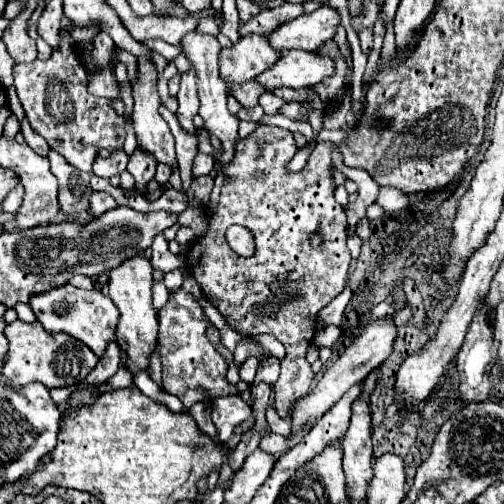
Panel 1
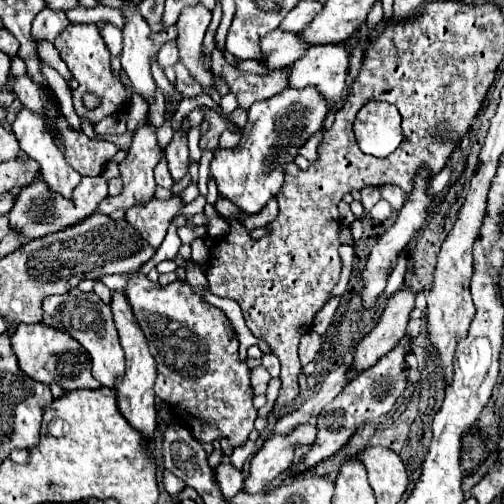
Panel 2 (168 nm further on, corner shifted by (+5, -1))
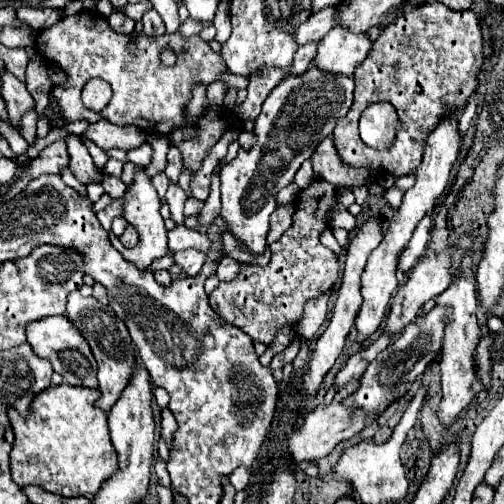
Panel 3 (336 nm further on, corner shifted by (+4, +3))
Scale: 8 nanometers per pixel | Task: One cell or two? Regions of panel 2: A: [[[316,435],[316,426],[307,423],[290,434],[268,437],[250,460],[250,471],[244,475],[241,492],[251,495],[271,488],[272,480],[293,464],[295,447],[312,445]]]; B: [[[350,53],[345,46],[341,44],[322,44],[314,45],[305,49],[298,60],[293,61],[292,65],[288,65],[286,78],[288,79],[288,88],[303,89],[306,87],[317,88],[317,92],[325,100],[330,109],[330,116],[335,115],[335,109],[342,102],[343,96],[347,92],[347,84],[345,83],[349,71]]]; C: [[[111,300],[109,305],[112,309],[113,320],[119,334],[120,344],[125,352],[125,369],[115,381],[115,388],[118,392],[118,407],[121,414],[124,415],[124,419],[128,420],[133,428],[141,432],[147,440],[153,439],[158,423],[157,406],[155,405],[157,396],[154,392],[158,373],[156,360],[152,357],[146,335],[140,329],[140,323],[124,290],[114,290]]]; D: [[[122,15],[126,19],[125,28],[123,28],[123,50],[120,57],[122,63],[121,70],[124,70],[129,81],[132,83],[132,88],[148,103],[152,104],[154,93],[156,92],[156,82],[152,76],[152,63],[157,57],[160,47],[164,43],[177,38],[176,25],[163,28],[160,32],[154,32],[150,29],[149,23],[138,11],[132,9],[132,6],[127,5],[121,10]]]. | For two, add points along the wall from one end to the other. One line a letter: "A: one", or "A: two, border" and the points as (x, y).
A: one
B: one
C: one
D: one

